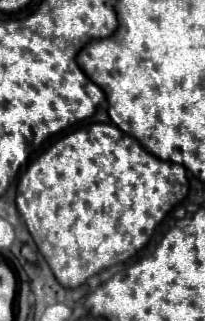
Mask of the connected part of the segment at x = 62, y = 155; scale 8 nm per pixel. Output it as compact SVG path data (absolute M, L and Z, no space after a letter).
M94 123L88 129L64 135L24 174L27 176L21 177L17 188L18 212L54 277L66 289L76 289L88 277L134 257L150 241L158 223L188 195L187 171L182 165L160 161L144 151L136 139L106 123Z

